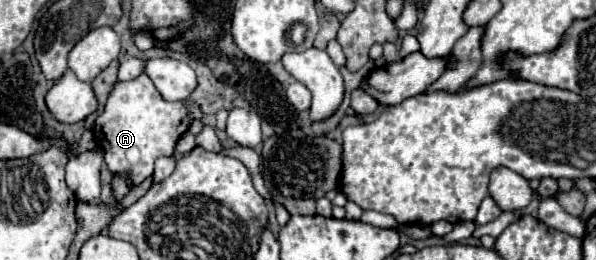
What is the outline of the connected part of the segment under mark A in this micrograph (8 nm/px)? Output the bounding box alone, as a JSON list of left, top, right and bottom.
[94,74,188,184]

